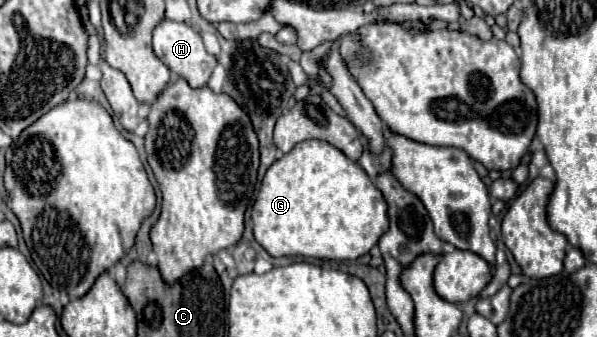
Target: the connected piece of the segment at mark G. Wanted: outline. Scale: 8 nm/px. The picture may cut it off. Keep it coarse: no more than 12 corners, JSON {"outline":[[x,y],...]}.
{"outline":[[319,139],[267,169],[273,257],[351,261],[389,229],[357,161]]}

